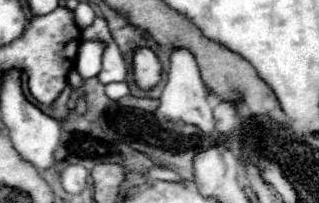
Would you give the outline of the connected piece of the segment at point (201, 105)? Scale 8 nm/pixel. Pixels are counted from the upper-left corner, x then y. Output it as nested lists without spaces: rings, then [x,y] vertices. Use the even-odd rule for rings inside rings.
[[[171,48],[171,68],[169,68],[169,76],[167,76],[167,84],[161,92],[159,98],[159,108],[155,112],[155,116],[159,120],[171,120],[171,122],[187,122],[187,124],[195,124],[199,126],[205,134],[209,134],[215,124],[213,124],[213,112],[211,112],[211,104],[209,104],[209,96],[207,96],[207,88],[201,80],[199,74],[199,66],[197,60],[193,58],[193,54],[185,48]]]

